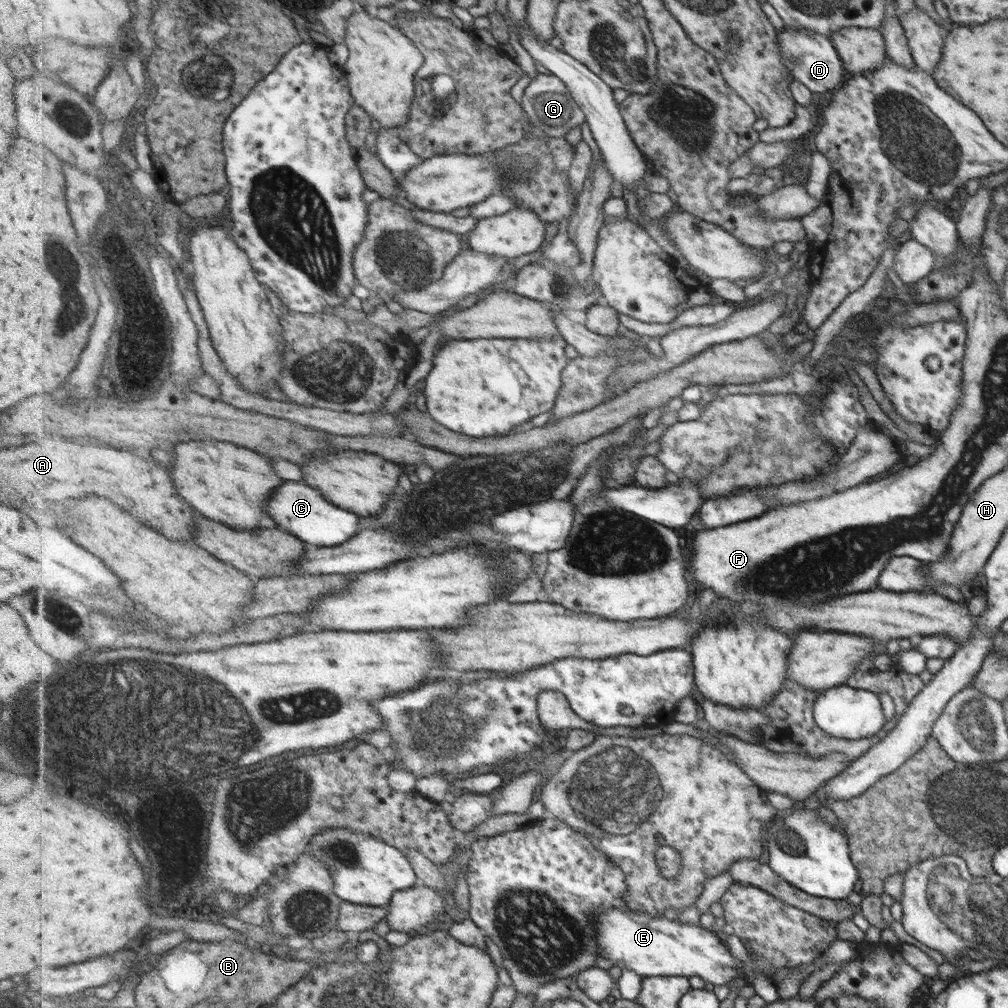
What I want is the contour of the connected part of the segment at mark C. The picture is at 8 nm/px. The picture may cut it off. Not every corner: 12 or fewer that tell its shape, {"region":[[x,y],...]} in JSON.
{"region":[[284,481],[268,500],[278,528],[335,547],[371,526],[320,489]]}

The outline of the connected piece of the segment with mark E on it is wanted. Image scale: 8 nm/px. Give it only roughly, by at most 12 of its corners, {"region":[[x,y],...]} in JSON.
{"region":[[614,906],[600,956],[642,977],[748,985],[713,933]]}

